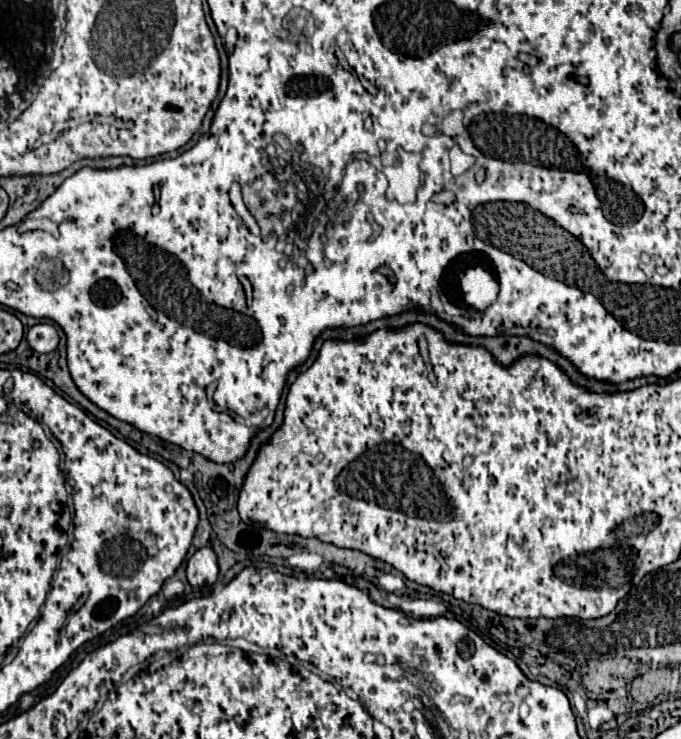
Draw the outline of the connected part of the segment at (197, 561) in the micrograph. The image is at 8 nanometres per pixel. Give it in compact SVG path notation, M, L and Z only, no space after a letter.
M212 548L196 550L196 554L186 564L186 574L188 574L188 582L194 588L214 584L218 580L218 562L214 550Z

